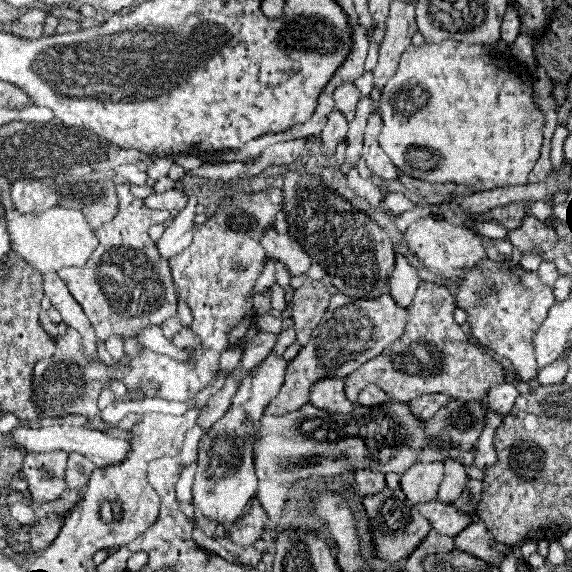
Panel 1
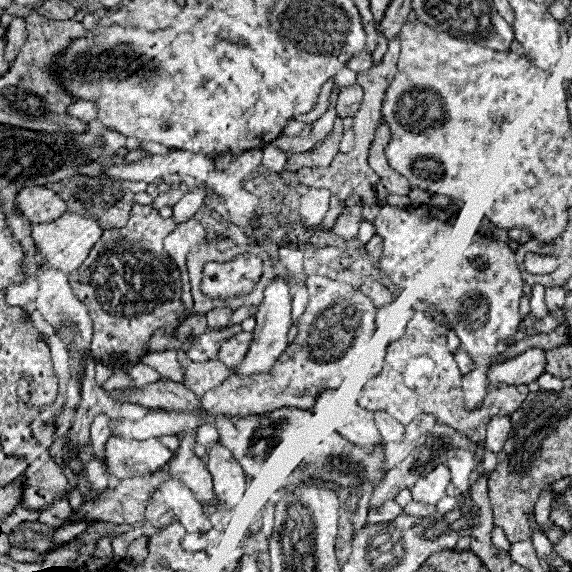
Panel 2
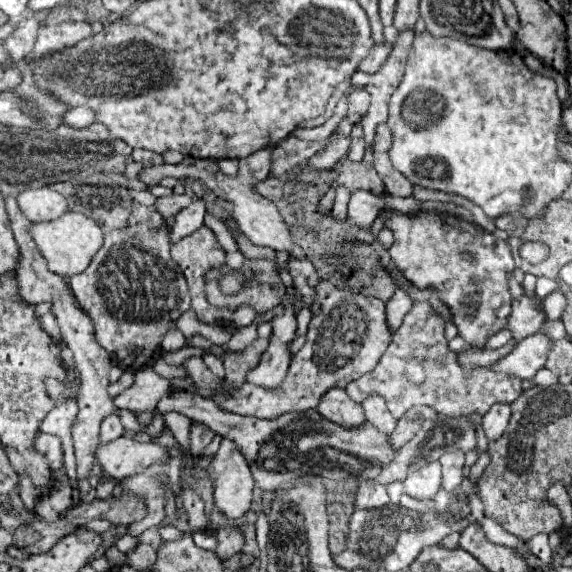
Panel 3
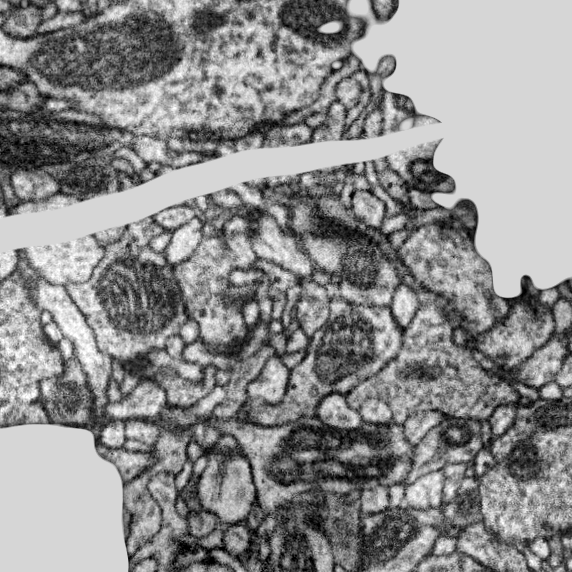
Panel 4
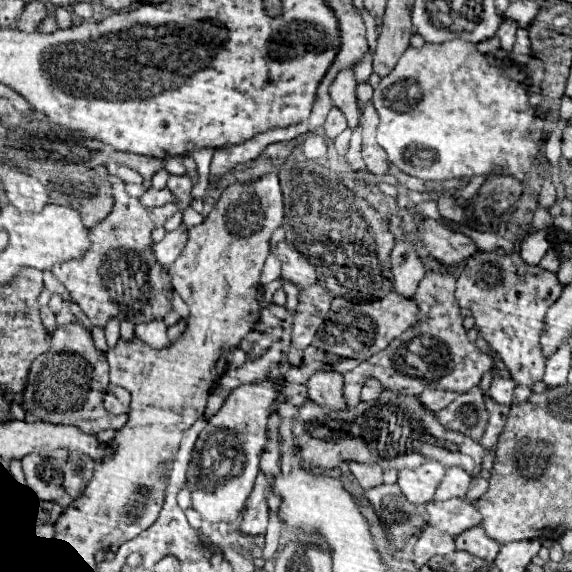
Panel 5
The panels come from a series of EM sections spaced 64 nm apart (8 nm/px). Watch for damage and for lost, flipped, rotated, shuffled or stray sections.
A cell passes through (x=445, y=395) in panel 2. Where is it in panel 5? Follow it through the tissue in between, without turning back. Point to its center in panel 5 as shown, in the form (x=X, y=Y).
(x=435, y=354)

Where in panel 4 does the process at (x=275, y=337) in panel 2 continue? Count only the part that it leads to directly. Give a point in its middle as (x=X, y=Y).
(x=271, y=385)

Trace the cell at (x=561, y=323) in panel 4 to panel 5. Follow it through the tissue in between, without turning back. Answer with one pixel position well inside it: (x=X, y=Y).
(x=567, y=272)

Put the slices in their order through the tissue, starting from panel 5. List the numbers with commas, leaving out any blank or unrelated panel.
5, 1, 4, 3, 2

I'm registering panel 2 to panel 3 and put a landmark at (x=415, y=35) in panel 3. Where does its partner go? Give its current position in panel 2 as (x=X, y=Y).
(x=405, y=28)

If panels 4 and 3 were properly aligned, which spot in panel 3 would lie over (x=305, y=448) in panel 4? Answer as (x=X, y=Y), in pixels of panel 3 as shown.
(x=303, y=438)

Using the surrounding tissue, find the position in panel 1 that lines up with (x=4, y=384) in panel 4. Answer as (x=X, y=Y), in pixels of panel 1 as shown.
(x=2, y=374)

